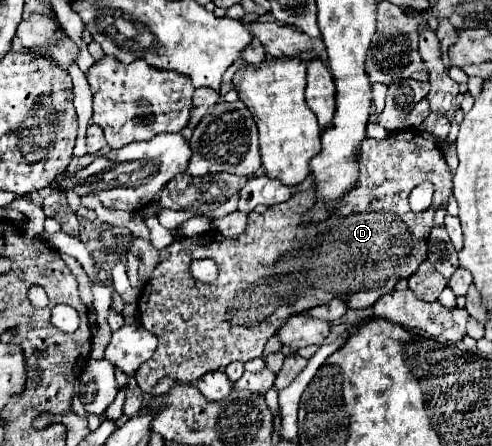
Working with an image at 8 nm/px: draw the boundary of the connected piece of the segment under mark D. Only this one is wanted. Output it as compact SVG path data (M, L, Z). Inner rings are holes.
M409 127L409 129L403 129L403 131L393 131L389 133L385 139L365 139L361 149L359 149L359 179L355 183L355 187L345 195L345 199L339 203L339 207L331 213L329 221L323 223L323 225L309 225L309 227L303 227L301 225L301 215L305 209L311 207L315 195L313 195L313 179L309 179L309 183L297 187L297 193L285 201L285 203L277 203L277 205L271 205L265 213L255 213L251 211L249 213L249 223L247 223L247 231L245 235L241 235L239 239L231 241L231 239L223 239L219 233L207 233L203 237L193 237L193 239L175 239L171 245L167 245L165 249L159 251L159 263L157 267L153 269L153 275L151 279L145 283L145 291L141 295L147 297L145 301L145 307L141 311L141 325L151 331L157 339L159 339L159 345L153 353L153 367L149 363L143 363L137 371L135 371L135 379L137 379L137 385L141 387L143 393L151 393L155 383L163 377L171 377L179 383L195 383L201 375L205 375L207 371L217 371L217 369L223 369L227 367L231 361L251 361L255 357L261 357L261 351L265 347L265 343L269 341L269 337L275 333L275 327L279 327L279 319L287 319L287 315L295 315L299 311L309 311L311 307L317 307L317 305L323 305L327 301L331 301L333 297L339 297L347 303L347 307L351 309L363 309L363 307L369 307L373 305L381 295L385 295L387 291L391 291L395 287L395 281L401 279L401 277L409 277L411 273L417 271L417 267L425 261L427 257L427 235L433 227L433 217L439 209L445 209L447 207L447 201L449 201L449 195L453 193L453 173L449 169L449 165L445 163L443 159L443 153L441 153L441 147L435 143L435 141L429 141L425 139L419 131L415 131L415 127ZM421 181L433 181L435 185L435 193L433 193L433 205L425 211L425 213L413 213L409 209L409 203L407 203L407 197L409 197L409 191L419 185ZM199 257L211 257L217 265L219 265L219 279L211 285L205 285L205 283L199 283L191 277L189 273L189 263L193 259L199 259Z

